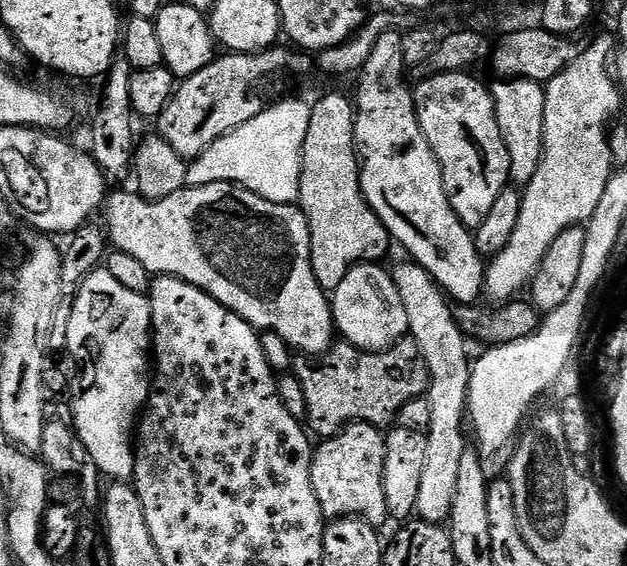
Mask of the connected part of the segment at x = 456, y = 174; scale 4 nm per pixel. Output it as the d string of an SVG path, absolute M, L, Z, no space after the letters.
M450 71L418 80L414 84L413 94L415 115L419 119L421 133L425 133L425 141L429 141L429 149L433 149L441 165L441 177L445 193L449 197L449 205L453 205L453 213L457 213L457 217L467 227L472 229L479 227L481 221L489 217L493 201L501 197L511 178L509 149L505 149L505 137L501 137L501 125L497 121L491 88L486 82L483 84L481 80L474 79L471 73Z

